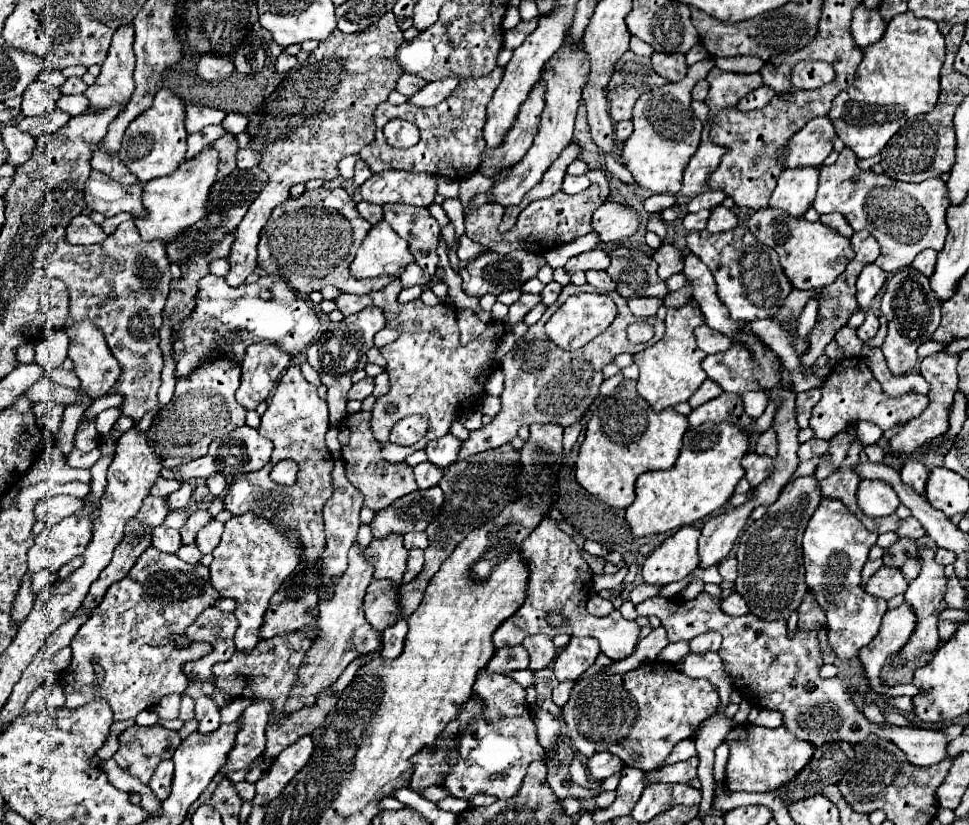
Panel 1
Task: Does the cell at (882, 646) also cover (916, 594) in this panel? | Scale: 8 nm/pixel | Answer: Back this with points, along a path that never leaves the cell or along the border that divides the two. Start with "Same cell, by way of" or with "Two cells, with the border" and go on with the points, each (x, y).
Two cells, with the border (900, 652), (913, 636), (916, 627), (915, 610), (909, 603), (905, 602)

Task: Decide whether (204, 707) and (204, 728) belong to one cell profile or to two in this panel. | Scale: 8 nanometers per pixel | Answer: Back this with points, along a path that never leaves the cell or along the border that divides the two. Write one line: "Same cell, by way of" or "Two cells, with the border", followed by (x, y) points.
Same cell, by way of (211, 710), (215, 723), (209, 727)

